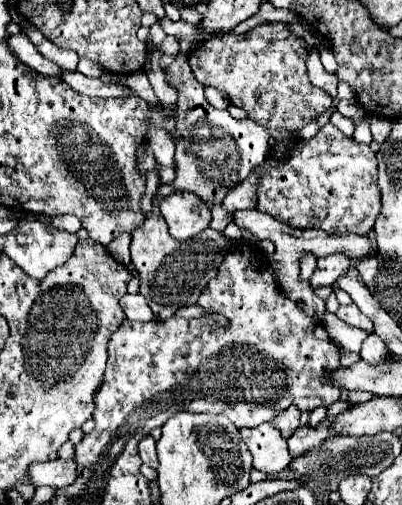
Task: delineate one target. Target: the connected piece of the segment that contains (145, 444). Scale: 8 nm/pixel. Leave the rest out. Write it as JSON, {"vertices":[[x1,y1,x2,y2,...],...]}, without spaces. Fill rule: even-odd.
{"vertices":[[151,435,143,437,139,441,139,455,143,459,143,463,151,465,151,467,157,467,157,451,155,451,155,439]]}

